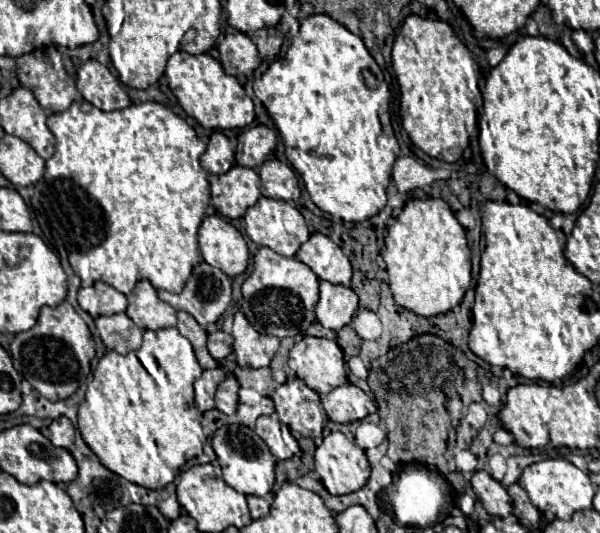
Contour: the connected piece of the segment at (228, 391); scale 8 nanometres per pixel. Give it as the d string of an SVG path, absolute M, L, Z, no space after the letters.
M228 376L216 390L216 410L224 414L234 414L238 408L238 382L234 376Z

